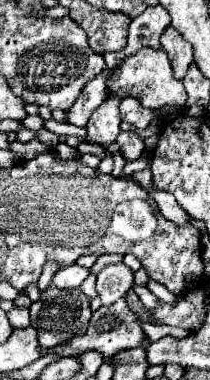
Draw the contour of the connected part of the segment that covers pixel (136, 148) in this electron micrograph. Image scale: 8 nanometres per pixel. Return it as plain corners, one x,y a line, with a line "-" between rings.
125,130
125,132
121,132
119,136
117,136
117,144
121,146
121,154
123,154
123,158
125,160
137,160
139,156
141,156
141,152
143,152
143,140
137,136
137,132
133,132
133,130

